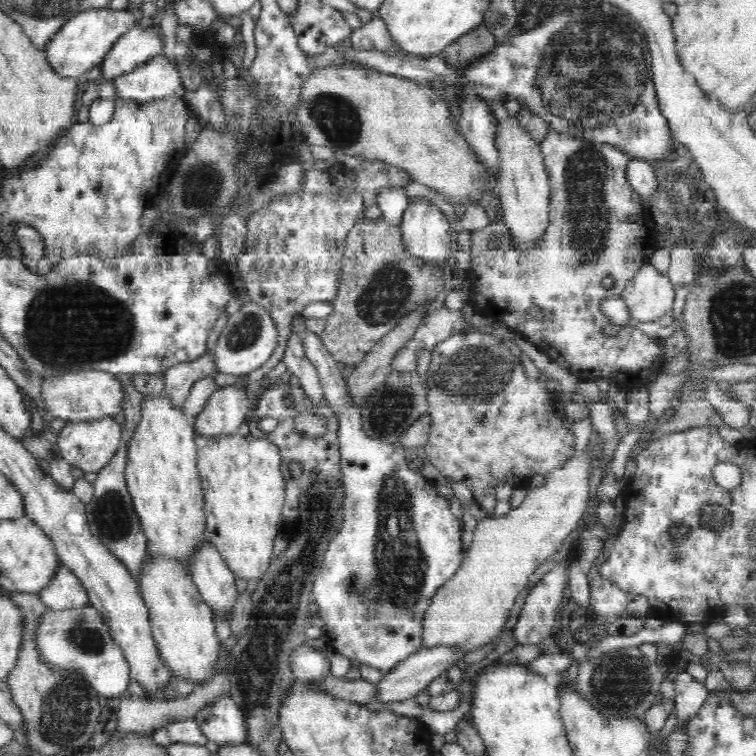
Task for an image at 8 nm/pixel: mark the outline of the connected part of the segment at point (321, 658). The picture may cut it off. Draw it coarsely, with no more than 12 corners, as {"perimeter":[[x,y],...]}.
{"perimeter":[[306,643],[292,652],[295,680],[318,682],[331,674],[326,654]]}

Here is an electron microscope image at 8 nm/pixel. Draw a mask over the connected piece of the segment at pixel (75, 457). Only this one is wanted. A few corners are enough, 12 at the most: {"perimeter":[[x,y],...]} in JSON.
{"perimeter":[[110,416],[69,421],[57,436],[61,456],[96,474],[121,446]]}

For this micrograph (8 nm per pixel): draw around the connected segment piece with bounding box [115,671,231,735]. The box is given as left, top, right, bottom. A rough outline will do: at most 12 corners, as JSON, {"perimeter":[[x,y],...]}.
{"perimeter":[[227,672],[186,696],[148,701],[118,696],[118,735],[150,735],[194,719],[215,698],[230,696]]}

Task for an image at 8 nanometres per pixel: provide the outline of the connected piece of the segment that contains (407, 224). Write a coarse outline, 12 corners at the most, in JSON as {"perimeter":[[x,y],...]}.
{"perimeter":[[428,201],[402,216],[403,248],[439,265],[454,254],[455,233]]}

